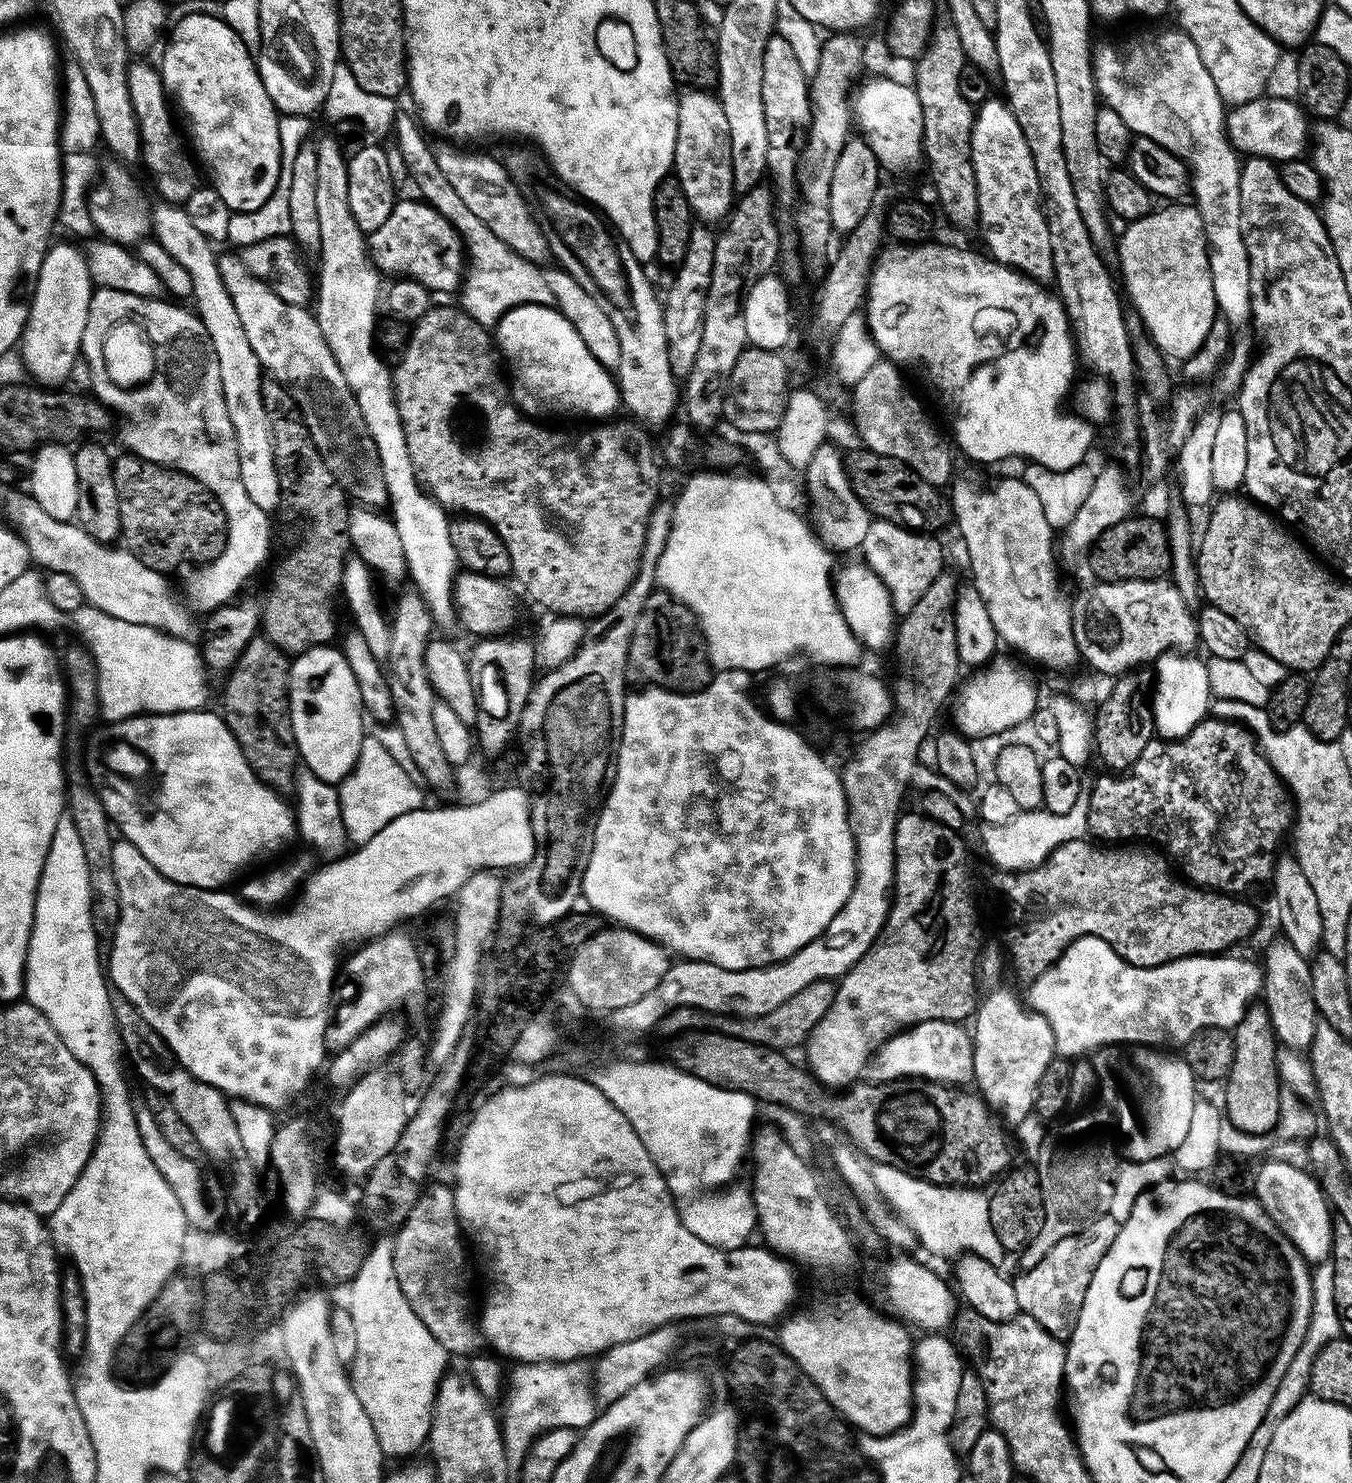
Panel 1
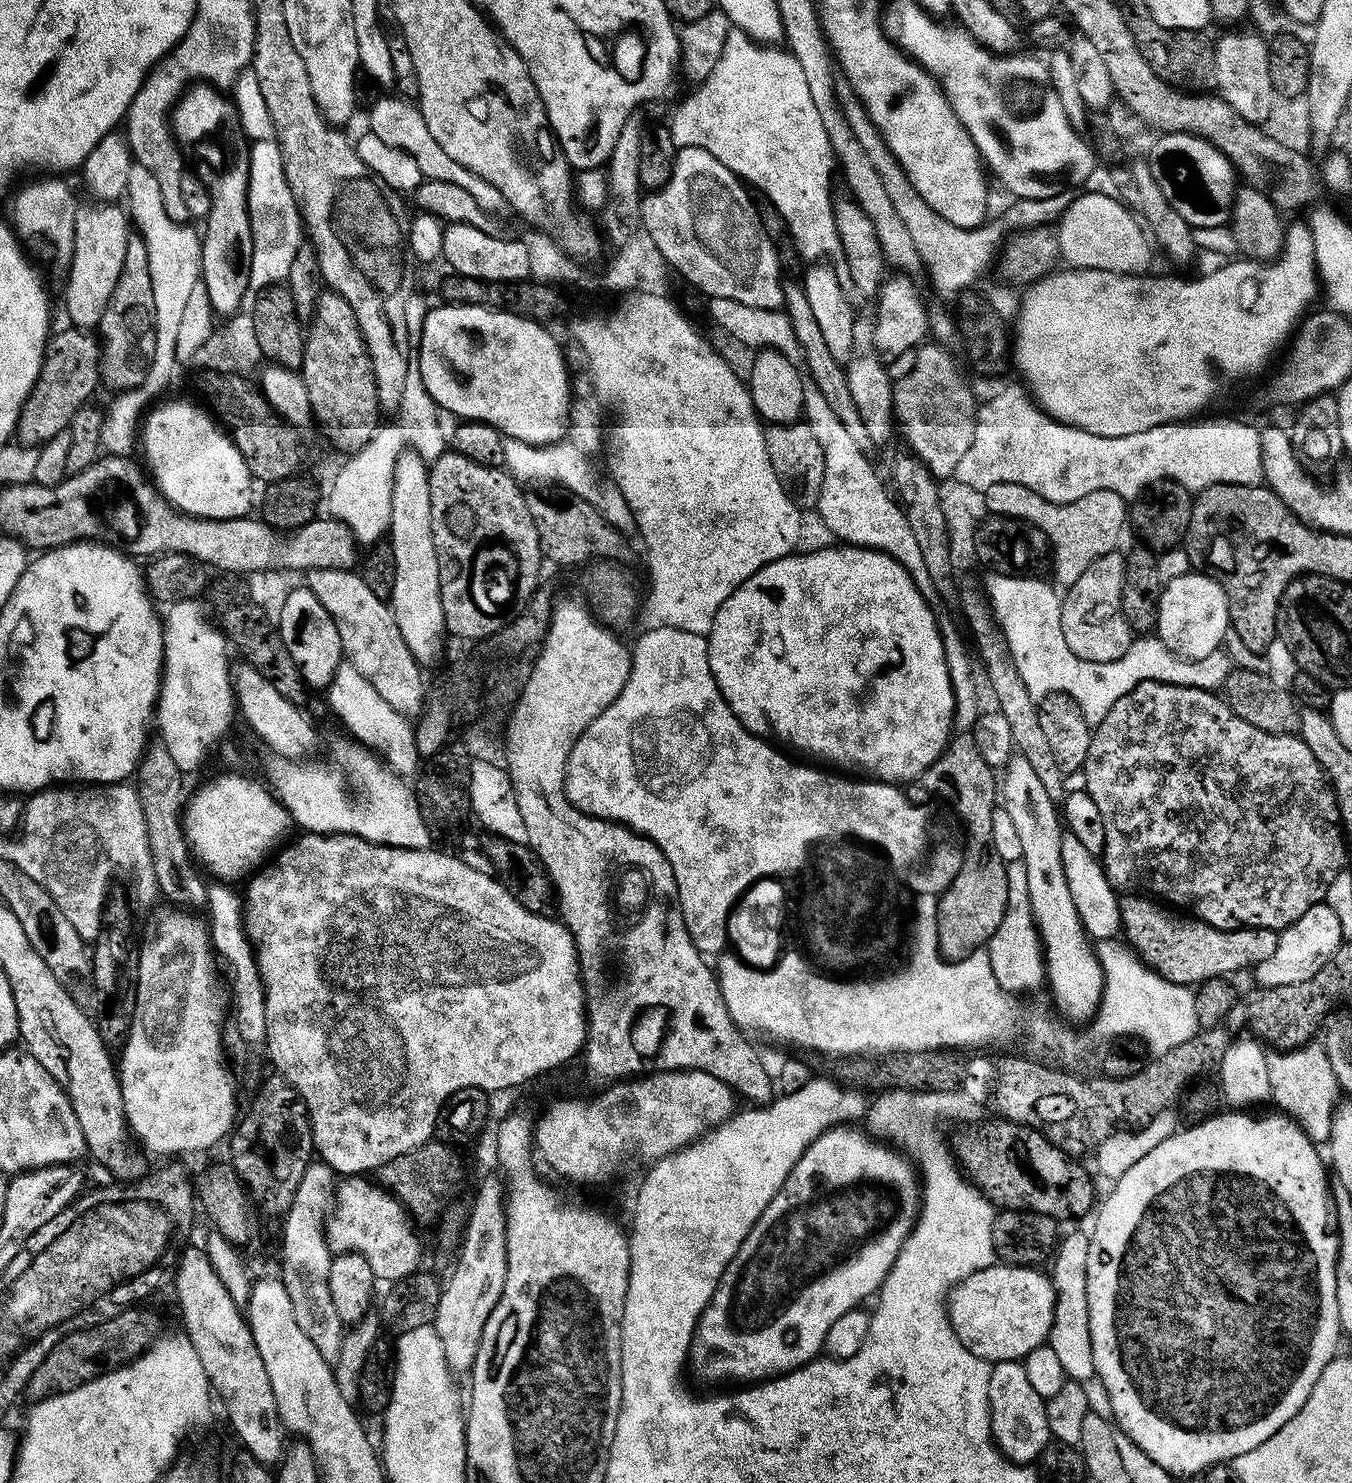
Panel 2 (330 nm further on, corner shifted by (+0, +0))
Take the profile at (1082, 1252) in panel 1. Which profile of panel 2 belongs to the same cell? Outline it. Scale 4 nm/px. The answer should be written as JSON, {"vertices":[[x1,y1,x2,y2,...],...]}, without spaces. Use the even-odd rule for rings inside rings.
{"vertices":[[1087,1231,1061,1235,1050,1260,1056,1305,1054,1322,1046,1343,1054,1350,1065,1377,1072,1382,1088,1382,1088,1379,1096,1376,1094,1350,1090,1342,1090,1306,1086,1298,1086,1254,1089,1239]]}

